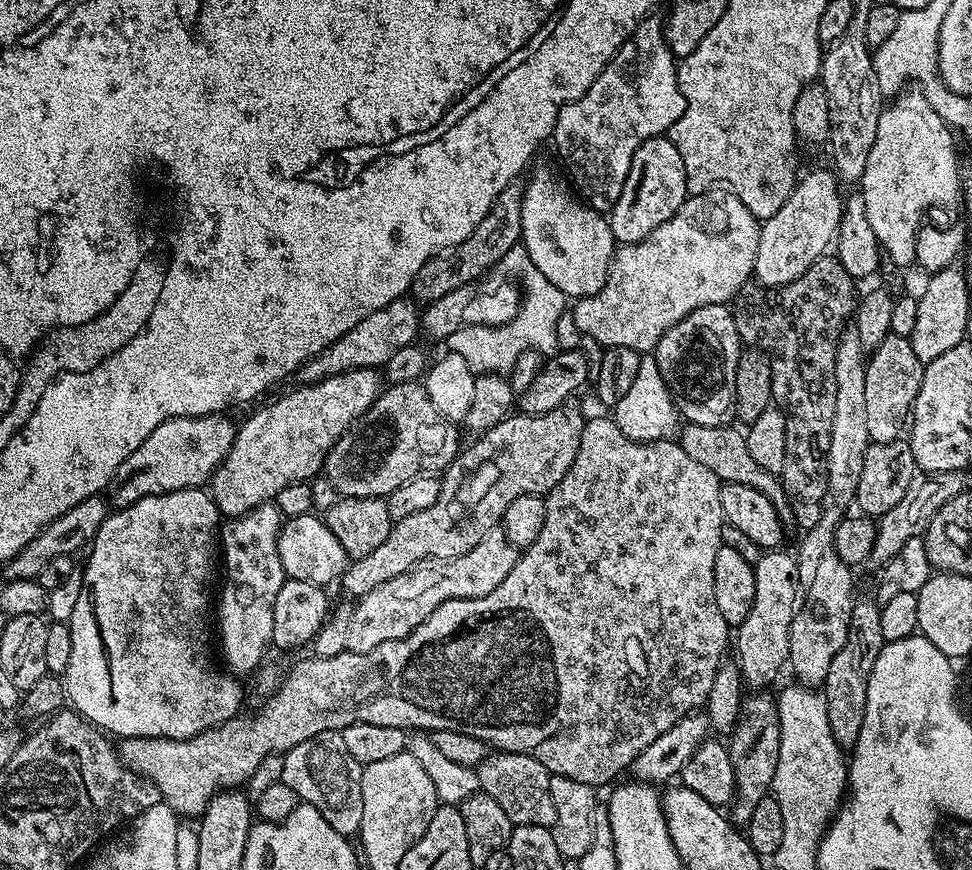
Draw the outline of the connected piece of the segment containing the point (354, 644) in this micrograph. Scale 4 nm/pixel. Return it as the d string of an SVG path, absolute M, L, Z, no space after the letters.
M497 526L466 554L449 560L425 560L423 564L398 574L398 578L390 578L390 582L382 582L370 590L370 594L359 597L352 608L350 618L350 634L346 637L346 646L350 652L369 652L374 646L382 646L382 642L405 640L409 634L442 602L451 600L473 600L479 596L490 594L510 570L514 570L518 559L518 549L508 542L503 527Z

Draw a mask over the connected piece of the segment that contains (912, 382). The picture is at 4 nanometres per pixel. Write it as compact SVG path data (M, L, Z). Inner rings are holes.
M893 334L882 338L877 348L871 349L864 365L866 370L866 430L871 443L881 444L901 439L912 415L912 403L924 377L924 363L911 349L909 337Z

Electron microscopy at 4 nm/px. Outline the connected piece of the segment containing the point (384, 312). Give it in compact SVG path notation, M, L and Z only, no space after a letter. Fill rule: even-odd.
M401 298L382 306L382 310L374 310L374 314L366 314L366 318L362 318L362 322L358 322L358 326L354 326L354 330L346 330L346 334L335 340L329 348L322 350L315 358L300 365L298 369L299 383L316 384L319 380L325 380L334 374L342 374L355 368L383 369L384 364L390 362L390 358L394 358L394 354L398 354L398 350L402 350L402 346L410 346L417 339L416 332L418 336L421 331L420 317L422 312L419 307L417 309L416 307L418 304L415 299Z

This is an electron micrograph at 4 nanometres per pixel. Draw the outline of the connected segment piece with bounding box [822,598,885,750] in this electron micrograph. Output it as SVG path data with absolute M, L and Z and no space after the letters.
M872 598L857 599L852 606L846 642L842 642L842 650L834 654L834 662L830 662L830 670L826 670L822 685L822 695L829 712L830 730L833 731L834 742L842 750L855 749L858 734L862 734L862 722L866 714L866 690L870 674L874 670L874 662L878 662L878 654L884 649L884 645L880 605Z

